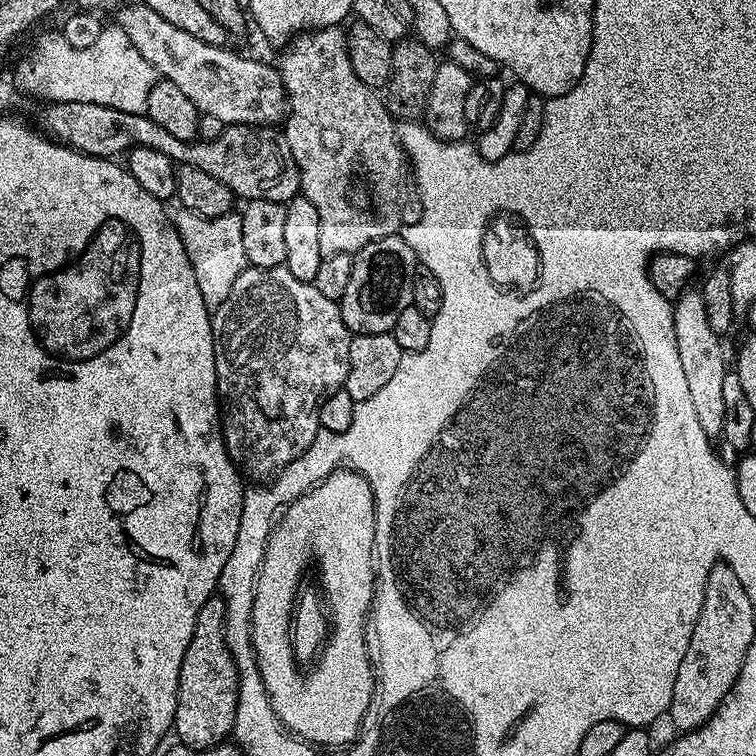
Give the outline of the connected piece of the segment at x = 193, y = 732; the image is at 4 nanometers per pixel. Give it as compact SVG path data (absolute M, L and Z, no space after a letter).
M213 594L202 606L202 610L198 610L198 618L194 622L194 634L182 658L176 695L174 736L176 732L175 739L194 750L215 748L217 744L225 743L232 736L240 679L224 637L225 618L224 599L218 594Z

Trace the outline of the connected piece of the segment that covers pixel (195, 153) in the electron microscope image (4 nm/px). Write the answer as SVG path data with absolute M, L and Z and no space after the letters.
M54 100L43 105L35 123L39 131L57 144L65 144L75 152L87 156L105 158L123 157L132 148L150 146L158 154L166 154L177 165L189 164L214 174L218 182L230 186L233 197L241 201L269 200L287 205L300 192L300 171L290 154L283 131L266 124L229 124L213 140L183 140L174 138L154 118L138 112L114 110L114 106L102 106L98 102L62 102Z

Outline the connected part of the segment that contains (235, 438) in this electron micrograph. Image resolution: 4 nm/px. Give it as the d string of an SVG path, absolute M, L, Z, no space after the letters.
M247 267L242 274L238 274L237 281L234 282L234 290L211 313L212 318L212 337L214 338L214 358L216 374L216 395L220 406L220 415L222 417L222 431L224 433L224 444L228 447L228 456L232 463L245 477L248 476L252 482L267 482L272 479L276 473L284 469L298 454L314 442L314 438L322 431L319 422L319 407L322 406L328 396L335 391L343 389L348 373L348 359L350 358L350 342L353 333L348 331L346 322L342 320L340 305L337 301L324 297L319 293L314 285L301 282L286 267L278 268L254 268Z

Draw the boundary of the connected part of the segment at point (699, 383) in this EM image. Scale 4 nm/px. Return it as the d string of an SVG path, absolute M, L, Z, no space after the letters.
M685 290L672 306L672 317L674 318L674 338L678 342L678 356L682 358L682 370L686 374L686 386L690 390L690 399L694 401L694 415L698 417L698 423L702 430L706 430L709 438L716 438L724 431L726 422L726 401L722 385L726 374L730 371L730 364L724 361L724 348L722 337L714 330L710 330L710 322L706 319L706 302L700 291Z

